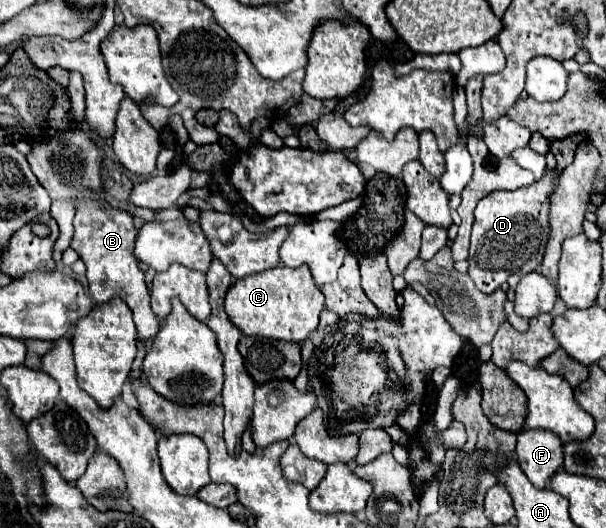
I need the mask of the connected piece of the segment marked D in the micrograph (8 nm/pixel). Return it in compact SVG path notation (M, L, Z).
M557 170L547 172L539 182L511 190L511 192L493 192L485 196L475 210L475 224L473 224L473 234L471 234L471 248L469 248L469 270L467 274L475 282L475 286L491 294L497 290L511 274L529 274L539 268L543 254L545 254L545 244L549 238L549 224L547 224L547 214L549 214L549 196L557 188L559 174Z

